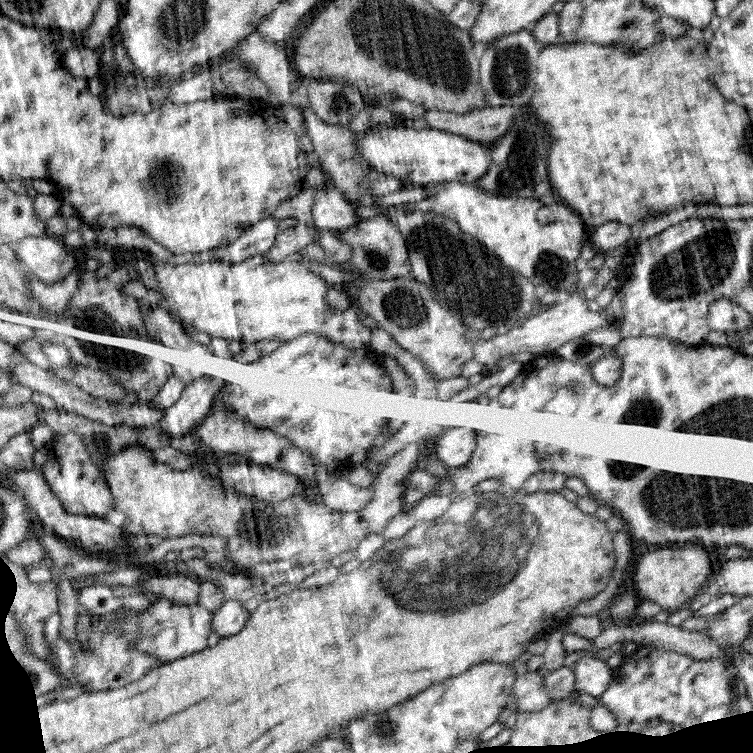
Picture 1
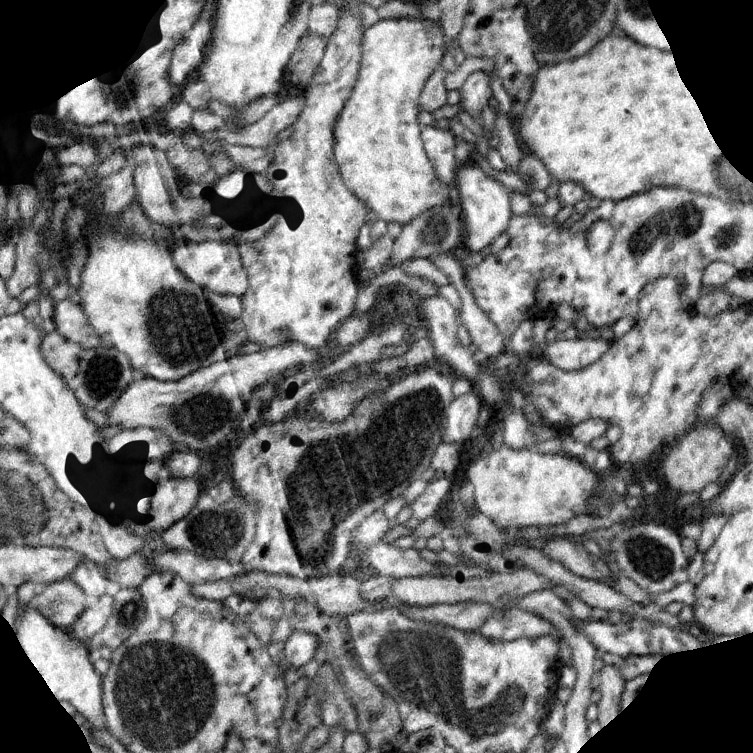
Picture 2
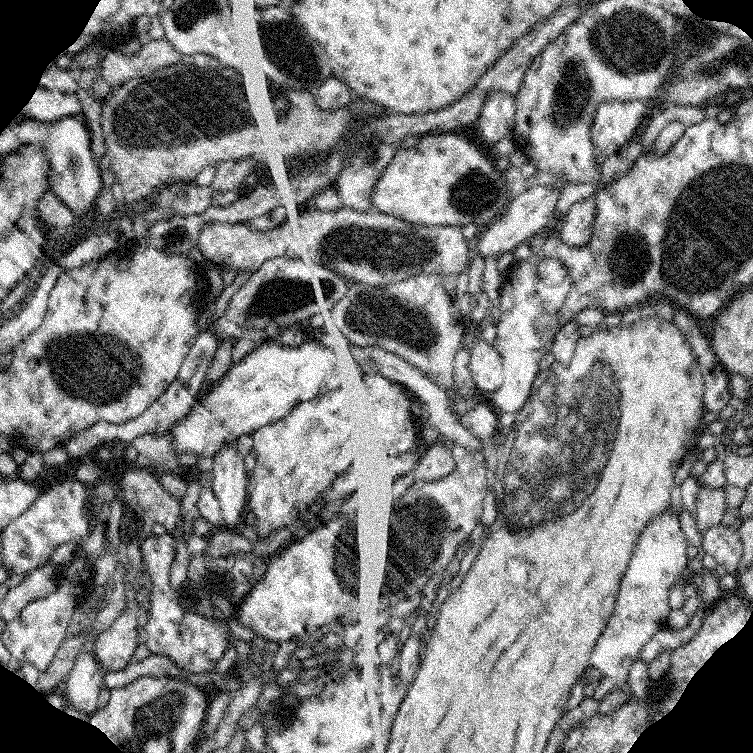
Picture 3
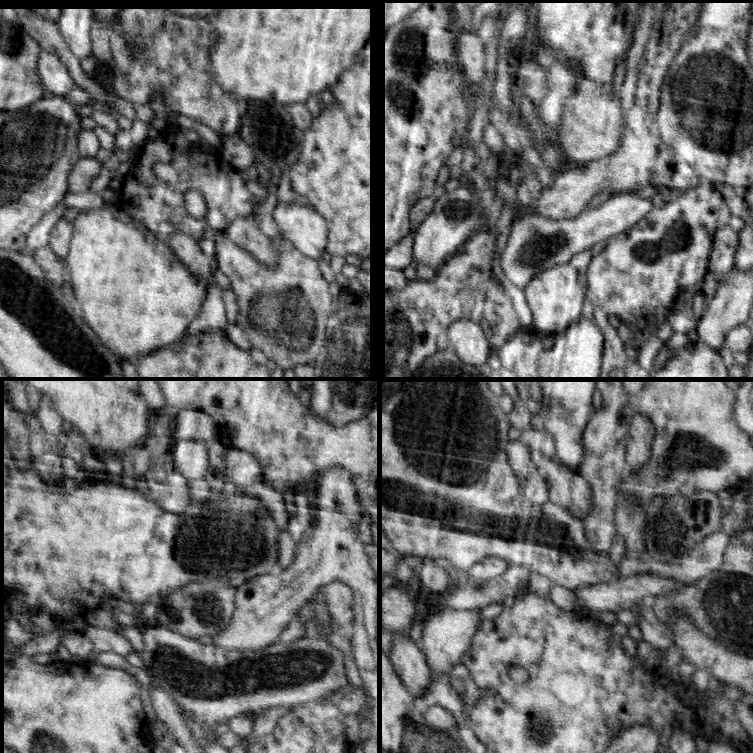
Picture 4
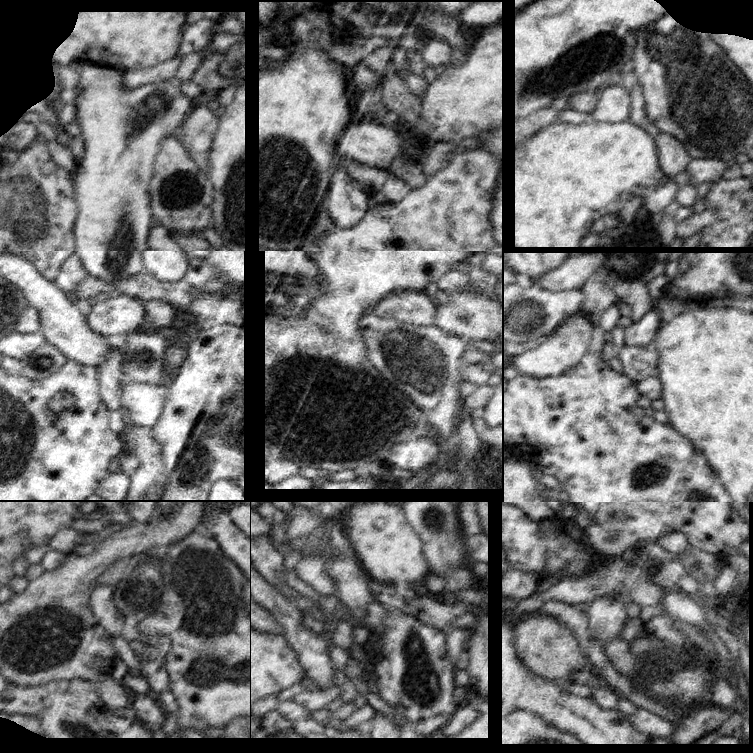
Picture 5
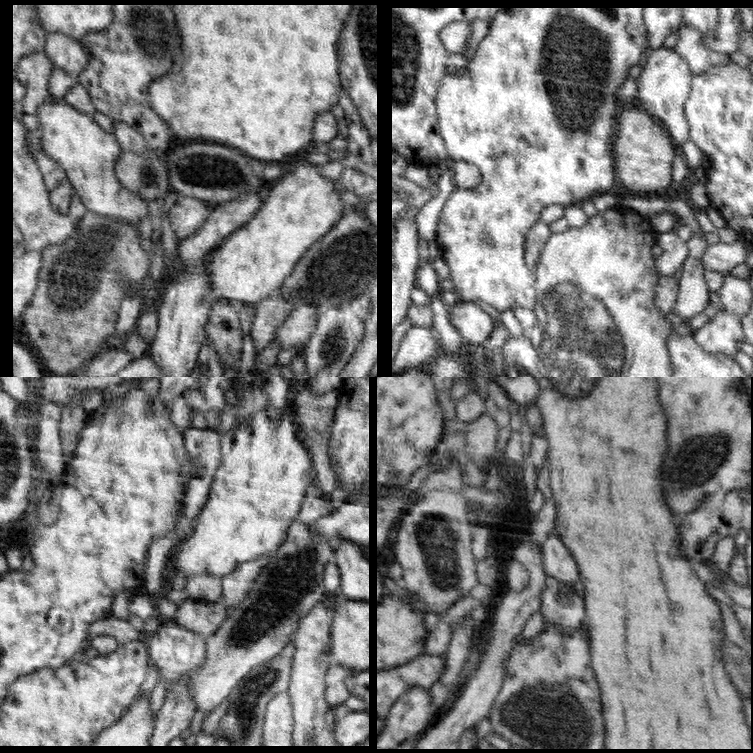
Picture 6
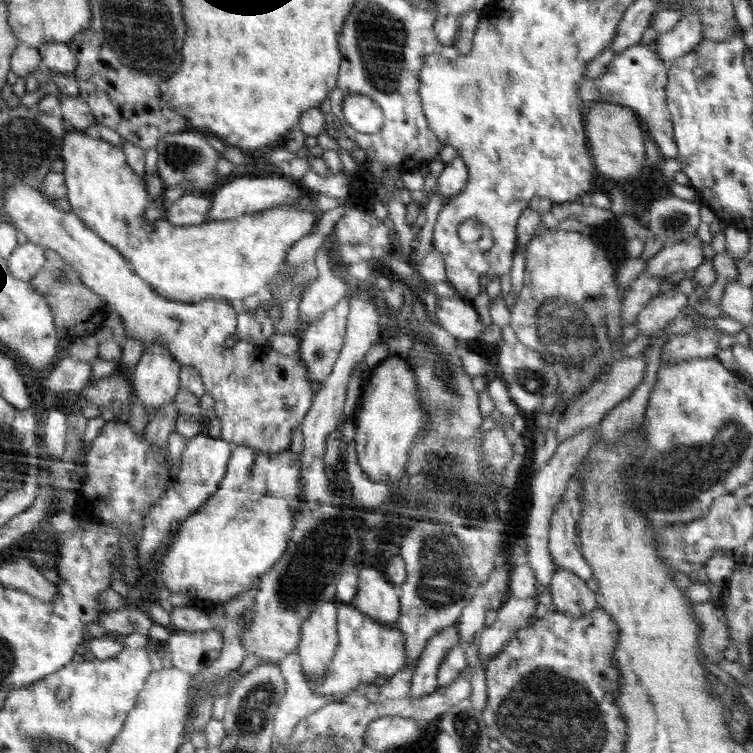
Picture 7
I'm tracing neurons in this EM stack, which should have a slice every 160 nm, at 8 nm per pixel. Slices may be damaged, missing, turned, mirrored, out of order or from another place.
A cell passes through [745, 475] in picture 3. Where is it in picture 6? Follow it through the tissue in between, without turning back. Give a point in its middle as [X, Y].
[723, 258]

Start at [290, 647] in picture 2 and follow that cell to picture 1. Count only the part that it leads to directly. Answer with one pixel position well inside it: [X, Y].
[169, 632]

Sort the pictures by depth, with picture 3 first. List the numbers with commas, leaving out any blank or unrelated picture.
3, 1, 6, 7, 2, 5, 4

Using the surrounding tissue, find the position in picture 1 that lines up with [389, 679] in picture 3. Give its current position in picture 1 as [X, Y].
[190, 627]

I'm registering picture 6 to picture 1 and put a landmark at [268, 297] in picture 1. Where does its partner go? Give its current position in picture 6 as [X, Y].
[269, 455]

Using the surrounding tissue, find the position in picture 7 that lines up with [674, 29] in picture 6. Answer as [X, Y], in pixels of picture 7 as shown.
[659, 21]

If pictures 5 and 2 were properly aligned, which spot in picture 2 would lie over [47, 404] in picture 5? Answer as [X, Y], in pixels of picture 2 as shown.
[174, 628]

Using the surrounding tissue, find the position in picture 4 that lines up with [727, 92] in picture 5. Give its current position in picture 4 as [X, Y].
[4, 142]

